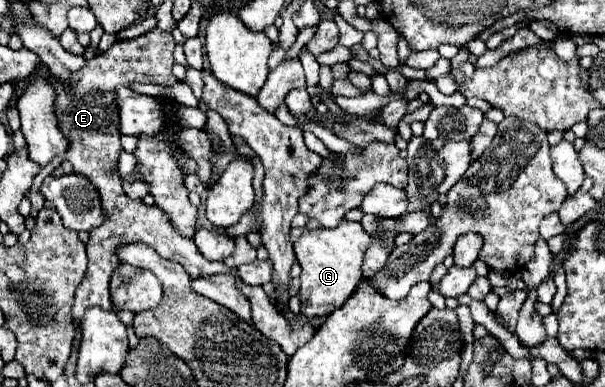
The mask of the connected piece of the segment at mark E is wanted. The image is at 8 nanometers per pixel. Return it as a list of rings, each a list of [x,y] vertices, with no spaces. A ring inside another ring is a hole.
[[[158,28],[132,38],[132,40],[116,40],[104,56],[96,56],[96,72],[90,74],[90,86],[88,82],[80,84],[80,78],[74,78],[72,88],[64,88],[56,78],[52,84],[56,86],[56,116],[60,122],[60,130],[70,140],[68,160],[74,166],[76,174],[88,176],[96,190],[102,196],[106,222],[90,232],[90,240],[86,244],[88,252],[88,272],[84,276],[84,282],[76,290],[74,300],[74,324],[80,324],[82,312],[90,306],[100,306],[104,310],[112,308],[110,300],[110,276],[118,266],[116,260],[116,248],[120,244],[130,242],[144,242],[152,246],[160,256],[180,262],[190,278],[206,276],[206,274],[220,274],[220,272],[232,272],[234,268],[228,268],[224,262],[208,262],[196,248],[194,240],[182,238],[182,234],[172,226],[168,216],[158,206],[146,206],[142,200],[132,200],[122,192],[122,178],[116,172],[118,168],[118,154],[122,152],[120,146],[120,130],[118,130],[118,112],[116,112],[116,86],[128,86],[132,82],[140,84],[160,84],[160,86],[172,86],[176,84],[176,76],[172,74],[174,64],[174,38],[168,32],[162,32]]]

